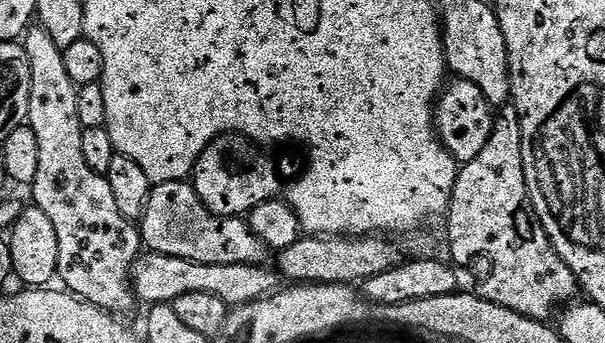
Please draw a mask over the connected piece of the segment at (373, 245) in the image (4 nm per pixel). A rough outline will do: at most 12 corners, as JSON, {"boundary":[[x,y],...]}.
{"boundary":[[300,237],[278,252],[295,285],[355,285],[400,262],[380,237]]}

